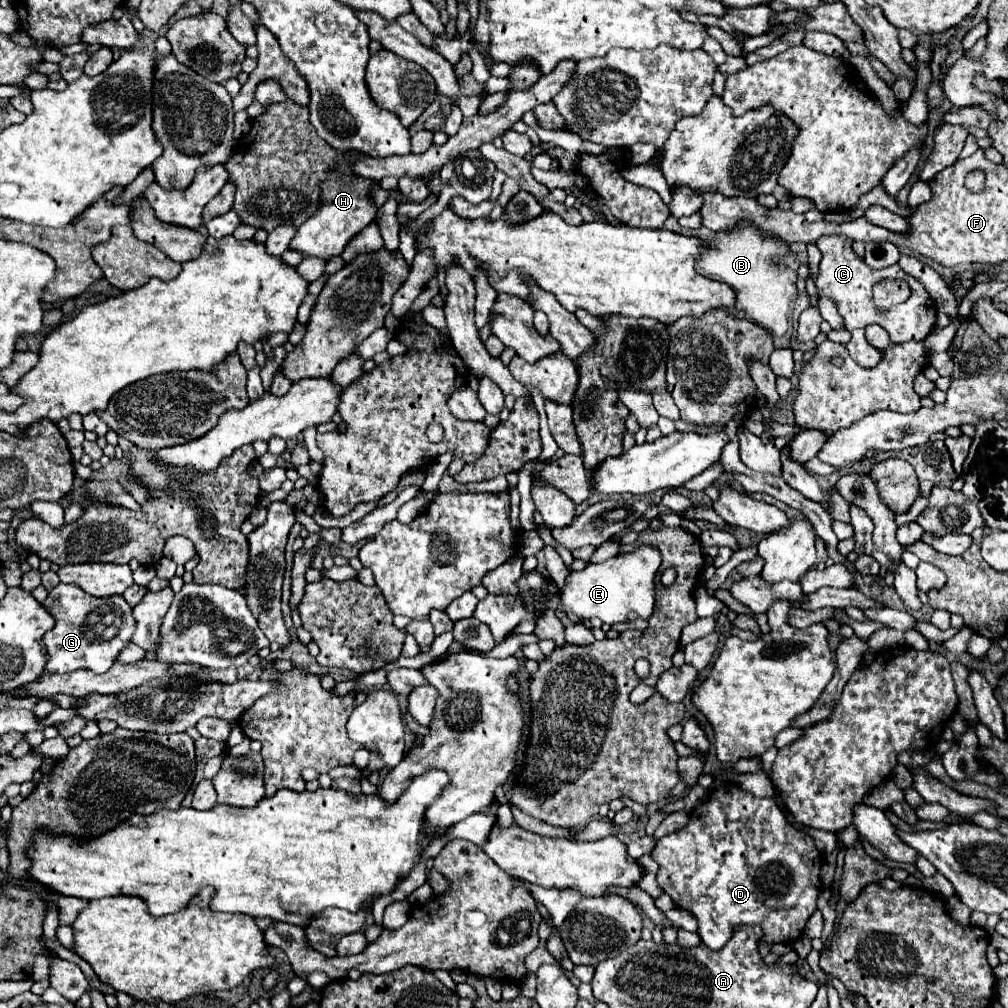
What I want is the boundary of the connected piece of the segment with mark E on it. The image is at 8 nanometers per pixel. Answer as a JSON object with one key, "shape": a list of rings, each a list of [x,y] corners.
{"shape":[[[644,546],[630,554],[618,554],[602,564],[586,564],[580,572],[570,572],[562,590],[564,612],[574,612],[584,620],[596,616],[606,624],[626,622],[630,612],[648,620],[654,610],[654,576],[660,560],[660,552],[654,546]]]}

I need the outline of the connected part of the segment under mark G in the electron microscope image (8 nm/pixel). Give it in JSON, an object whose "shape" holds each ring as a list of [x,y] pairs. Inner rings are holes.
{"shape":[[[62,582],[50,590],[44,608],[56,618],[56,626],[44,636],[44,644],[50,656],[46,670],[56,674],[74,672],[78,668],[86,668],[98,674],[106,672],[118,658],[120,650],[130,642],[136,626],[132,608],[122,596],[94,598],[84,590]]]}

